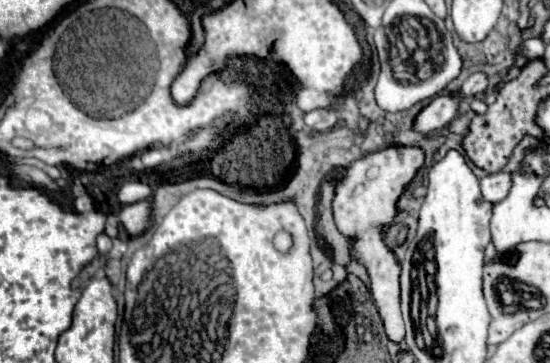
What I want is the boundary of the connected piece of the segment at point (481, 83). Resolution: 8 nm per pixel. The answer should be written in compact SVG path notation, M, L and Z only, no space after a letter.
M475 72L475 74L471 74L471 76L463 82L461 94L463 94L463 96L477 96L477 94L485 92L487 86L489 86L487 74L485 74L485 72Z

